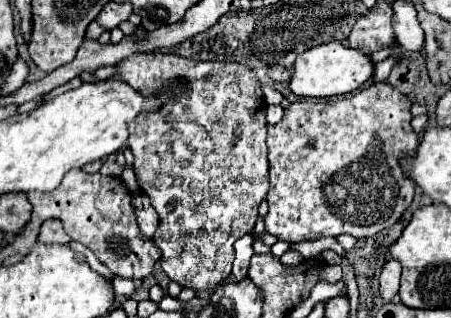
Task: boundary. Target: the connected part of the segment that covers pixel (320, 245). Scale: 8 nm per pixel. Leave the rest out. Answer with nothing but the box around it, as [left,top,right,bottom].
[291,237,346,259]

